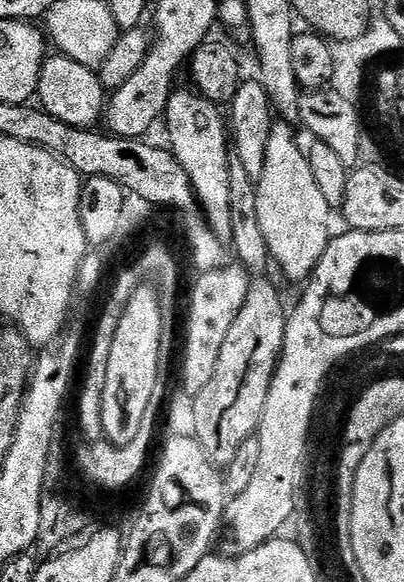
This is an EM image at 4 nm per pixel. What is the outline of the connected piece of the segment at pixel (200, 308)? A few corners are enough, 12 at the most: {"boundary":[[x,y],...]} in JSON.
{"boundary":[[238,263],[200,273],[191,294],[181,388],[213,378],[248,294]]}

